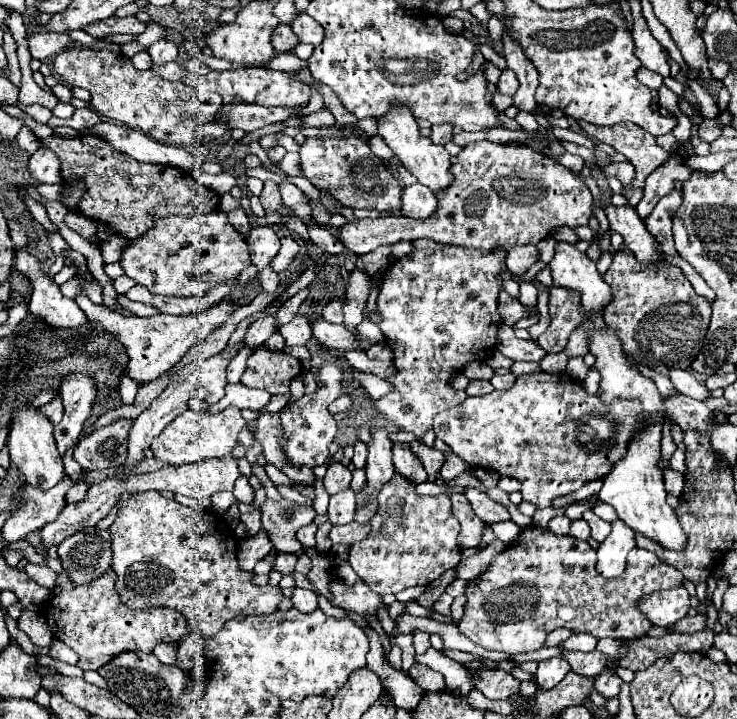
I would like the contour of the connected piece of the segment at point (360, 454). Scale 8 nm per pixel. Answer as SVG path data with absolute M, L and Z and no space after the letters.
M358 442L356 446L354 446L354 458L352 458L352 464L356 466L356 468L366 468L366 444L364 442Z

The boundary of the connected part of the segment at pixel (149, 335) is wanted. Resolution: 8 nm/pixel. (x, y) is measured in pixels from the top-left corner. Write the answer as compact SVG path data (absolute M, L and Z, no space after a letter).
M80 294L76 298L76 302L90 320L96 320L96 322L100 322L102 328L118 334L118 338L126 346L126 352L128 352L128 358L130 358L122 374L132 378L138 386L158 378L164 372L168 372L198 338L206 338L226 318L230 318L232 312L238 308L238 306L230 306L230 302L220 302L204 314L186 314L186 316L156 314L156 316L150 316L150 318L138 318L138 316L120 316L120 314L104 308L102 304L90 302L84 294Z

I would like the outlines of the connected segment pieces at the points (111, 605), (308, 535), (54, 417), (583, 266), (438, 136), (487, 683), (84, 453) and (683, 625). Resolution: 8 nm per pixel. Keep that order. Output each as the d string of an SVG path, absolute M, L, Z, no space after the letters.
M112 568L88 584L74 584L68 578L68 572L62 570L56 578L56 586L52 588L52 598L40 610L54 638L78 654L76 666L82 670L100 670L114 656L130 650L150 654L158 644L178 642L188 632L186 620L178 610L164 606L134 610L122 604L114 582L116 572Z
M310 524L310 526L304 526L302 530L298 530L296 538L300 540L302 548L312 548L312 546L316 544L316 540L314 540L314 534L316 534L316 524Z
M56 396L52 402L42 406L42 412L52 420L52 424L58 424L62 420L62 400L60 400L60 396Z
M558 242L552 262L548 264L552 270L554 286L578 290L582 294L582 312L602 312L610 304L610 286L602 280L596 270L596 264L580 252L576 246Z
M448 122L446 124L438 124L438 126L432 126L432 136L430 136L432 142L434 144L448 144L452 140L452 136L454 136L452 134L452 128L454 126L448 124Z
M474 670L470 672L476 680L476 688L490 700L508 700L520 690L520 680L516 680L508 672L502 672L502 670L488 670L488 672L482 670L478 674Z
M120 418L108 426L96 428L92 434L82 438L74 448L74 460L84 470L104 470L120 466L126 460L126 438L134 420Z
M686 616L682 620L678 620L674 626L668 628L668 632L676 632L676 634L694 634L704 630L706 626L706 616Z

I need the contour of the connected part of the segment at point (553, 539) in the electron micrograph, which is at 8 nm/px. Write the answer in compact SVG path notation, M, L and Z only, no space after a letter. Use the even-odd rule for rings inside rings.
M526 526L518 538L496 556L490 566L466 586L466 606L464 616L458 624L460 634L464 634L474 644L484 646L486 650L500 650L508 654L534 652L542 646L544 638L556 628L568 628L574 634L586 632L596 638L614 638L614 640L632 640L646 636L652 628L650 620L638 610L638 598L650 590L666 590L682 584L682 572L660 562L654 552L634 548L628 558L628 566L618 578L604 578L596 572L594 550L574 538L574 536L558 536L540 526Z

